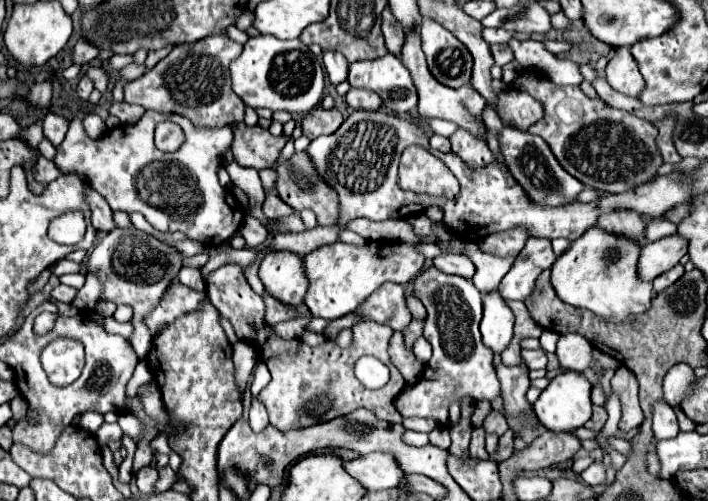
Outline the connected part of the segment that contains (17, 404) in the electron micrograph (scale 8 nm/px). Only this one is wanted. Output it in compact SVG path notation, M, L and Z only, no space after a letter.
M18 395L16 399L12 399L12 403L10 403L10 407L12 407L12 413L14 413L14 423L18 423L18 421L22 421L24 417L26 417L26 399L22 397L22 395Z

